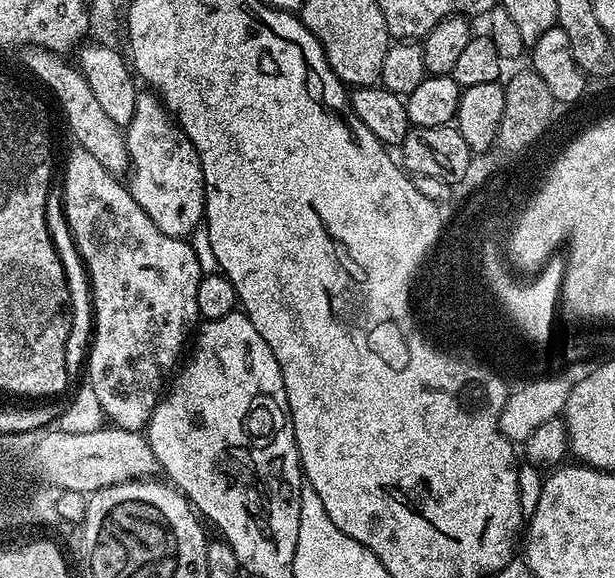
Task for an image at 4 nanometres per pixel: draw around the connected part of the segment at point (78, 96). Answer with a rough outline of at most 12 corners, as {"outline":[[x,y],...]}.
{"outline":[[22,48],[53,91],[83,151],[111,175],[130,170],[126,134],[78,68],[58,52]]}

